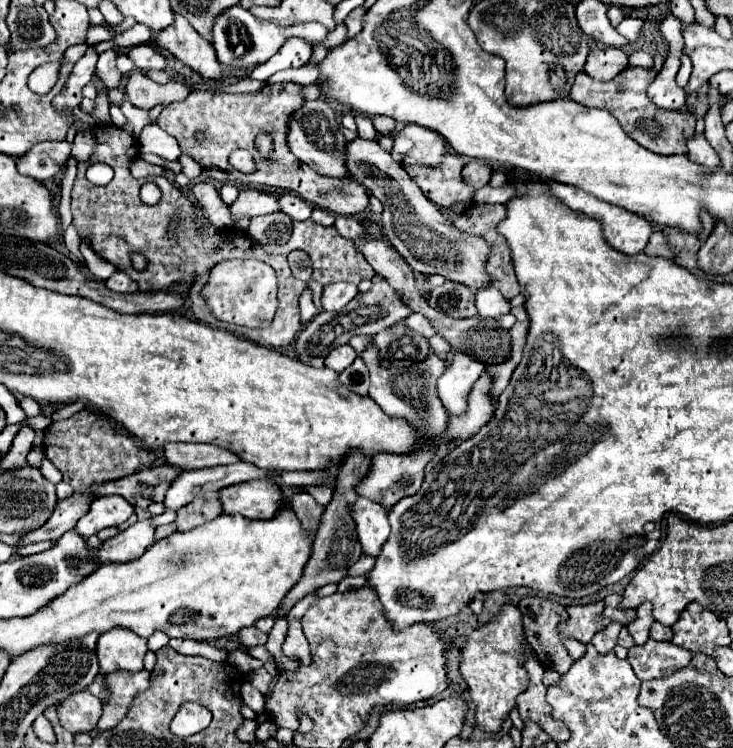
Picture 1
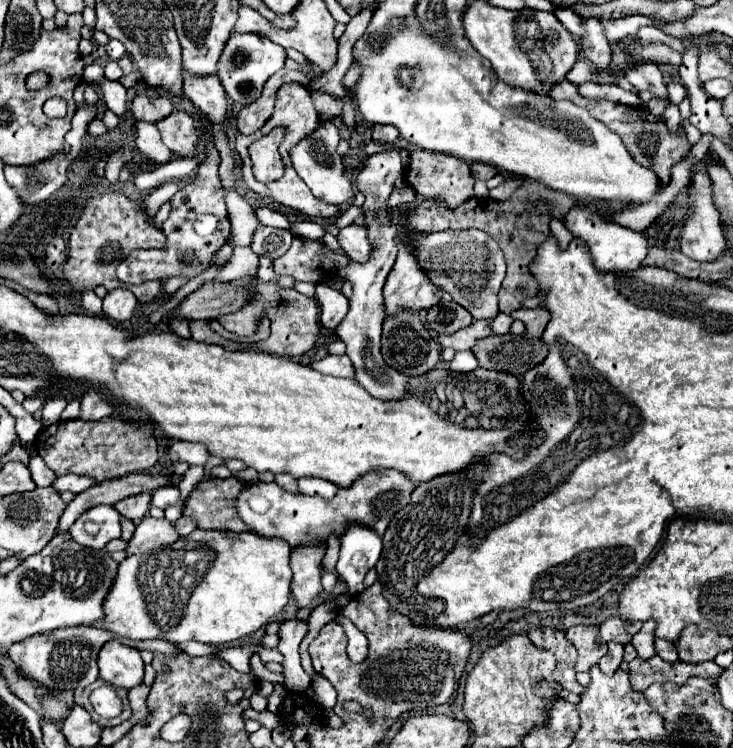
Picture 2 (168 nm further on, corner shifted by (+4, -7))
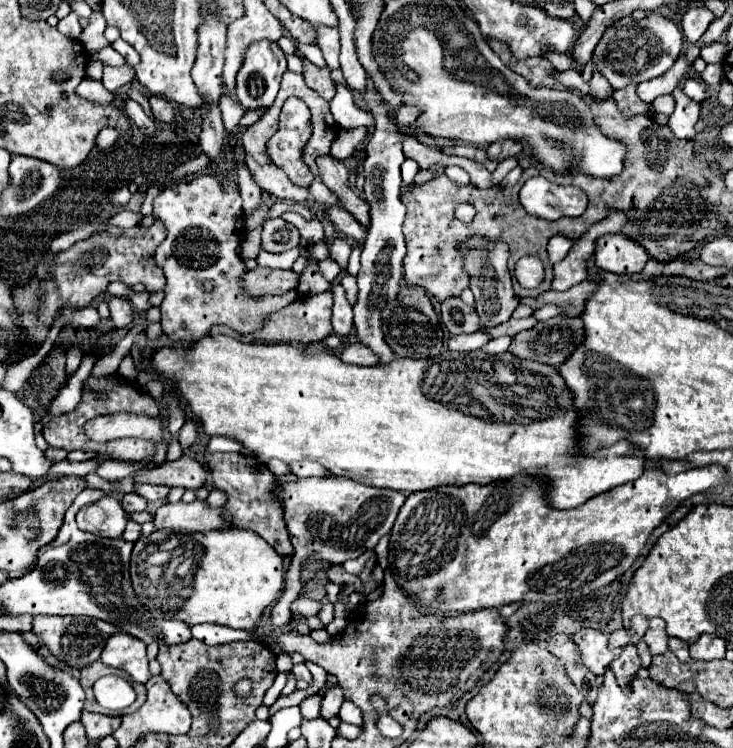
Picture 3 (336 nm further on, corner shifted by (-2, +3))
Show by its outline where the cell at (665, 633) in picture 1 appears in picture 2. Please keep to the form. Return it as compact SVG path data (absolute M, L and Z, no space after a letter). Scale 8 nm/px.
M656 640L656 652L662 660L666 662L678 662L678 652L676 652L676 644L674 642L666 642L666 640Z

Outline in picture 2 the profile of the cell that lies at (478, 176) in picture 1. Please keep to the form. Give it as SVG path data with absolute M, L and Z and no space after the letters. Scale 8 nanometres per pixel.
M482 162L472 164L472 176L476 176L476 180L490 180L496 174L498 174L498 168L492 168L490 164L482 164Z

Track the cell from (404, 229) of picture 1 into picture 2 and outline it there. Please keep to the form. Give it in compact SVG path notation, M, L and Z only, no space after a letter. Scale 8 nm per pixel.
M446 230L446 232L434 232L424 236L424 240L414 240L416 244L416 256L420 260L420 266L428 272L428 278L434 280L434 284L440 284L440 288L444 288L454 302L458 302L460 306L464 306L474 320L492 320L498 316L498 290L500 284L504 280L506 274L506 262L504 262L504 254L500 250L500 246L496 244L496 240L492 240L486 232L482 230L464 230L464 232L456 232L456 230Z

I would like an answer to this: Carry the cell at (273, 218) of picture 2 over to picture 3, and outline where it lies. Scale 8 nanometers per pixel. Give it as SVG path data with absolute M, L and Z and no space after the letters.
M282 212L280 216L282 216L286 222L294 224L294 226L300 230L300 234L302 234L304 240L320 242L320 240L324 238L324 230L322 230L320 220L310 220L310 222L306 222L306 220L304 220L300 214L296 214L296 212Z

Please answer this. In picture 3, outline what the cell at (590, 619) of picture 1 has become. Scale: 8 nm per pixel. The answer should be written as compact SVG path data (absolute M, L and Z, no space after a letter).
M582 628L572 636L572 640L578 644L582 662L594 672L594 674L604 674L604 670L610 666L614 656L618 652L610 652L608 648L608 634L592 628Z

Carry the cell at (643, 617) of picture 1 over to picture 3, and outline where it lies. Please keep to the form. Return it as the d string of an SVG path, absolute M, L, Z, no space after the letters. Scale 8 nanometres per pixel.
M652 618L650 626L644 634L644 642L648 644L652 654L664 654L668 650L668 634L664 630L662 618Z

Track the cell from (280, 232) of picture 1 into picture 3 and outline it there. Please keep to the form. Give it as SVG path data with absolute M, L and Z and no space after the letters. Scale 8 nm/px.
M281 217L268 218L262 226L262 248L272 254L286 252L290 248L300 246L300 232L290 222Z

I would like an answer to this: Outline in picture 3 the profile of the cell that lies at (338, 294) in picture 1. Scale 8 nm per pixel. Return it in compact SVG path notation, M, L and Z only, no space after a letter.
M334 284L332 288L334 294L334 308L332 308L332 326L334 334L346 336L352 330L352 306L344 296L344 288L340 284Z

